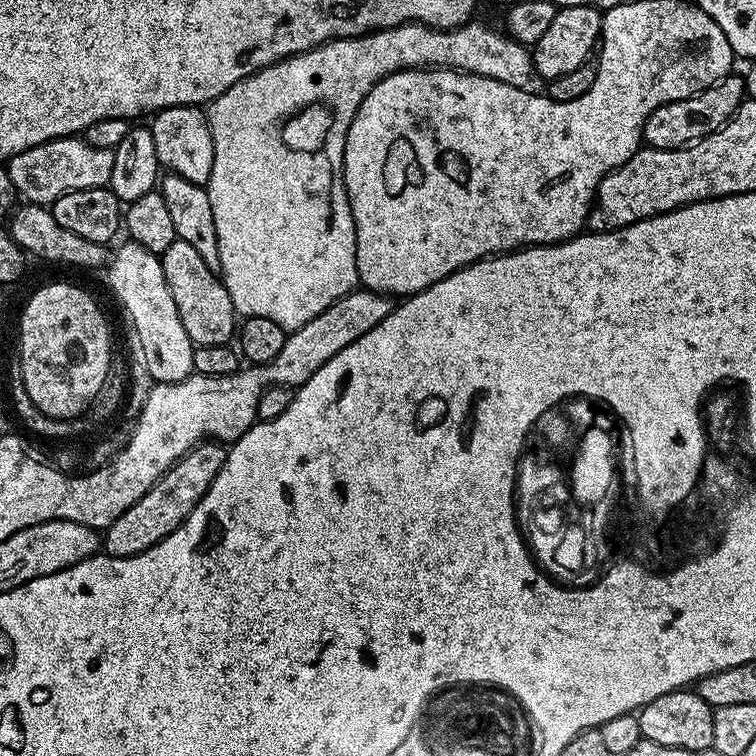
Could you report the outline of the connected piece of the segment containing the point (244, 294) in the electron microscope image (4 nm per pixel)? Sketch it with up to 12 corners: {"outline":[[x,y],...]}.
{"outline":[[473,18],[331,40],[207,105],[241,317],[306,326],[360,284],[344,185],[379,80],[528,88]]}

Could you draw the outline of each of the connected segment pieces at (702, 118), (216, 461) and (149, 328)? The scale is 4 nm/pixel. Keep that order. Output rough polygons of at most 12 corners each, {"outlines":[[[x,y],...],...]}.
{"outlines":[[[729,74],[696,96],[660,104],[643,143],[687,148],[719,130],[745,99]],[[195,444],[103,533],[109,556],[160,544],[208,493],[228,448]],[[125,242],[106,265],[157,384],[193,375],[192,339],[157,253]]]}

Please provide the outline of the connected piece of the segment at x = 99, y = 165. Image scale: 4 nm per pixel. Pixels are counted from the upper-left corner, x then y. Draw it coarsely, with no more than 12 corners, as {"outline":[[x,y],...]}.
{"outline":[[79,135],[22,150],[6,167],[25,201],[107,186],[110,148]]}

